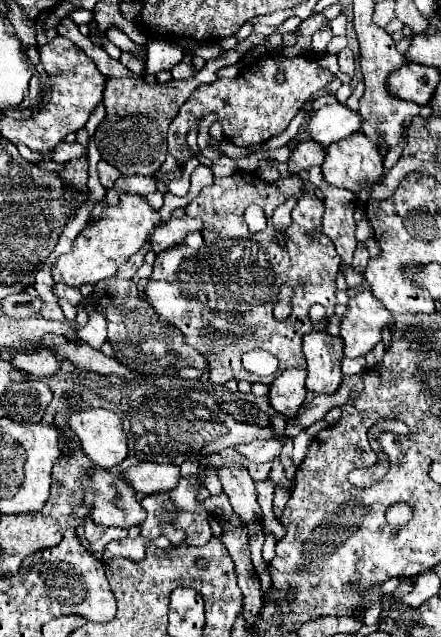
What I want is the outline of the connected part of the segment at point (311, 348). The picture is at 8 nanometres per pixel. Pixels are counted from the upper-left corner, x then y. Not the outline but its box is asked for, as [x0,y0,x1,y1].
[303,331,343,393]

